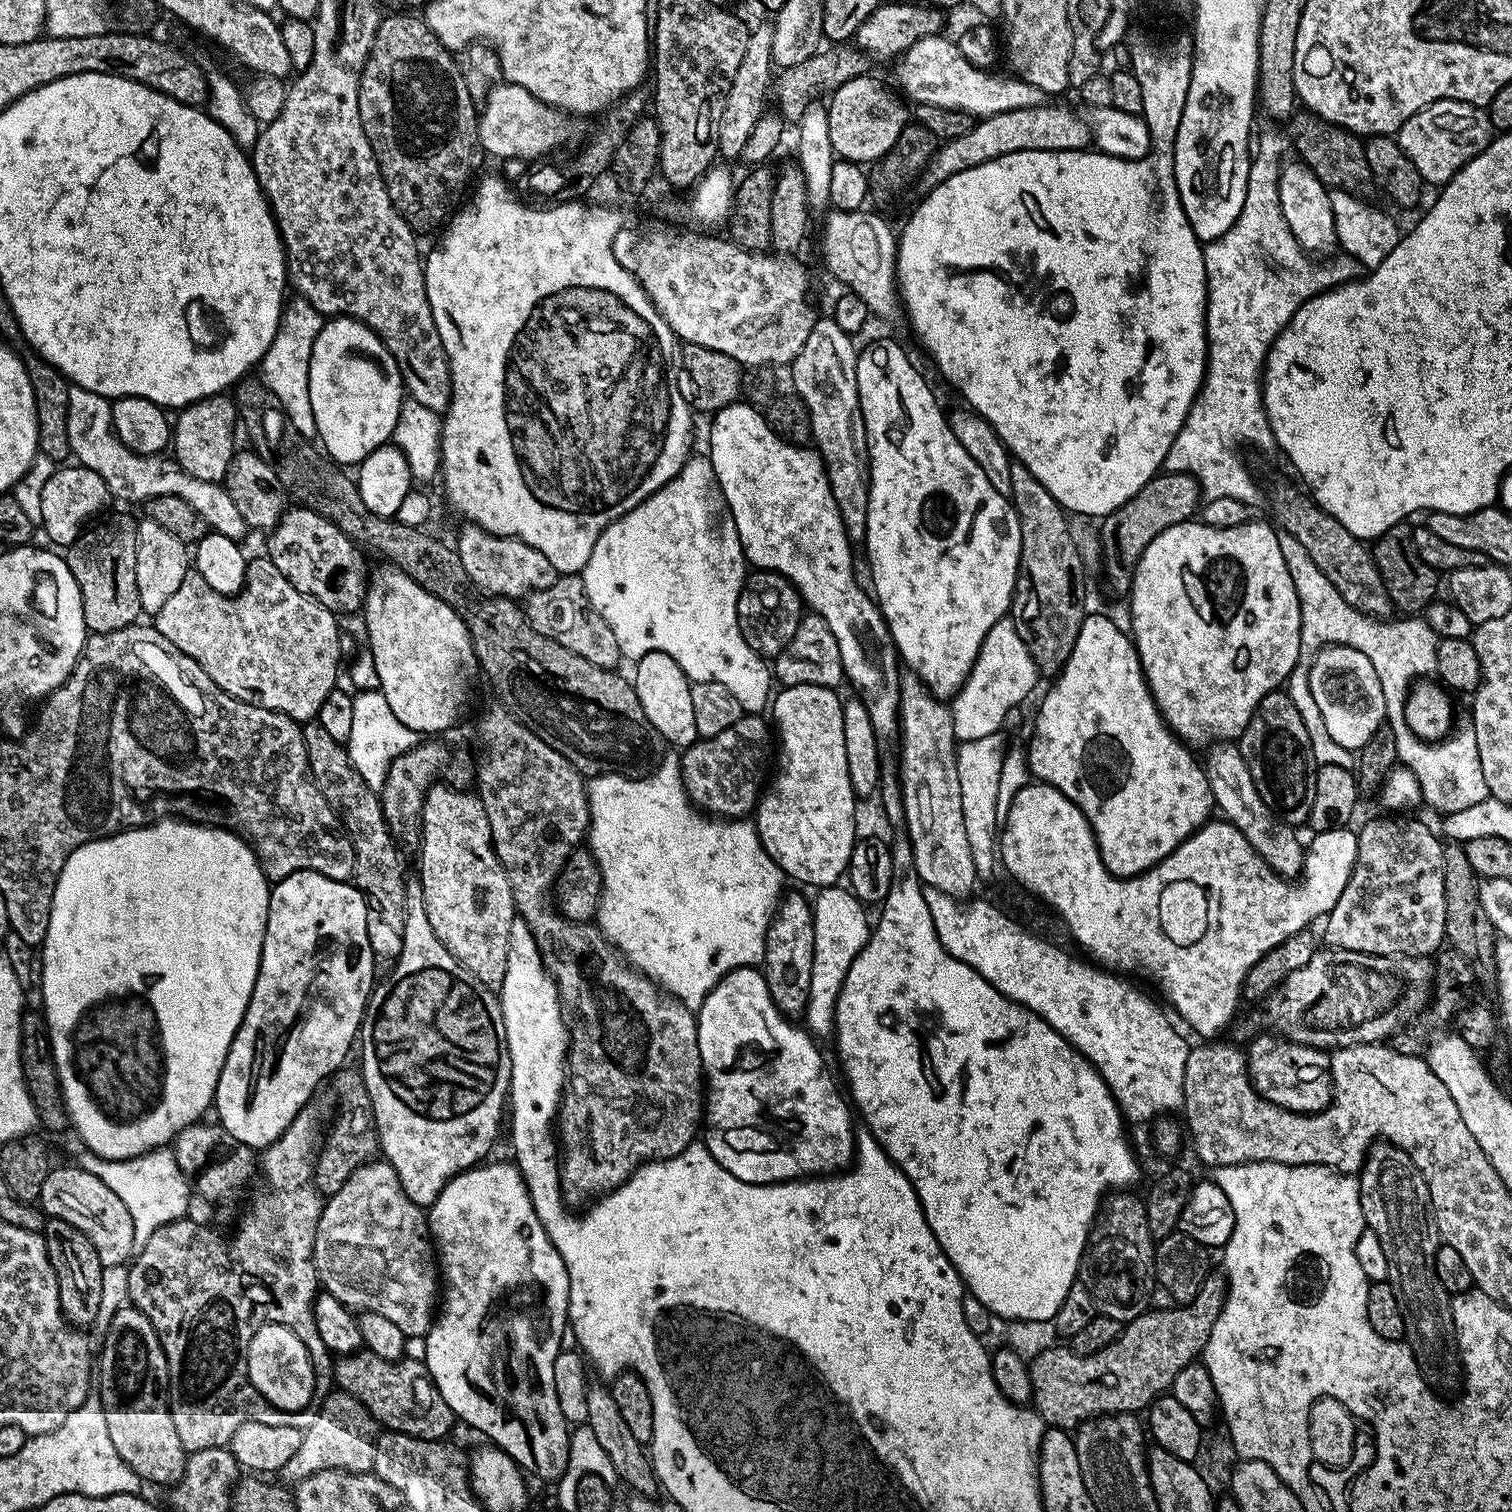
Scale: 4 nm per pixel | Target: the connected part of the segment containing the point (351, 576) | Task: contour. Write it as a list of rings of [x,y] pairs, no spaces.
[[[292,506],[281,516],[279,524],[267,533],[269,560],[282,570],[282,578],[326,610],[343,614],[359,613],[364,607],[369,569],[364,569],[364,556],[357,543],[334,523],[314,509]]]

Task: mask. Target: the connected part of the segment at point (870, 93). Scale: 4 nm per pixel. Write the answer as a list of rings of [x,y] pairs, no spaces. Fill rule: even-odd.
[[[872,74],[856,76],[835,89],[827,103],[830,142],[839,158],[859,164],[880,160],[894,146],[898,136],[910,120],[909,109]]]

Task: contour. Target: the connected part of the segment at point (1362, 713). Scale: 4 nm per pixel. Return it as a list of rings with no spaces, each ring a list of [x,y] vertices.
[[[1344,644],[1325,646],[1320,649],[1309,667],[1308,681],[1310,694],[1314,694],[1314,702],[1322,714],[1322,722],[1326,722],[1326,734],[1330,734],[1330,738],[1334,738],[1338,746],[1358,750],[1366,746],[1366,742],[1374,738],[1374,730],[1378,730],[1380,725],[1385,723],[1387,708],[1383,700],[1383,682],[1378,678],[1366,653],[1360,653]]]

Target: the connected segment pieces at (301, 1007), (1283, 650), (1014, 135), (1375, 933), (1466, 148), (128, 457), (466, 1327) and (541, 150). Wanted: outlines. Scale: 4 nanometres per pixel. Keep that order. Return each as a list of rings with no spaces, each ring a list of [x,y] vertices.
[[[302,870],[277,880],[271,885],[268,893],[268,921],[262,942],[262,958],[260,959],[258,978],[254,982],[252,997],[246,1006],[246,1014],[242,1018],[242,1022],[234,1034],[234,1042],[226,1054],[226,1062],[222,1066],[222,1074],[218,1078],[214,1101],[214,1112],[220,1115],[219,1127],[223,1128],[237,1145],[245,1144],[248,1148],[263,1150],[273,1144],[284,1133],[286,1126],[290,1126],[290,1122],[294,1122],[296,1115],[306,1107],[309,1100],[317,1095],[316,1087],[328,1075],[329,1079],[347,1061],[344,1059],[347,1058],[348,1051],[351,1048],[353,1051],[354,1045],[357,1043],[360,1024],[364,1020],[364,1010],[367,1008],[368,998],[372,994],[374,987],[372,975],[377,975],[377,972],[368,937],[368,904],[364,901],[363,894],[356,889],[355,883],[335,880],[329,876],[323,876],[320,872]]]
[[[1256,518],[1249,519],[1242,526],[1229,528],[1211,528],[1195,519],[1184,521],[1178,526],[1170,526],[1170,530],[1162,530],[1150,546],[1142,554],[1132,579],[1130,597],[1132,596],[1132,628],[1130,635],[1136,646],[1136,653],[1144,671],[1144,680],[1152,691],[1154,702],[1158,706],[1169,728],[1189,745],[1209,745],[1211,742],[1236,742],[1246,730],[1258,702],[1266,698],[1266,694],[1277,691],[1287,681],[1294,666],[1300,663],[1300,631],[1302,630],[1302,614],[1298,602],[1298,590],[1294,590],[1294,581],[1290,578],[1290,570],[1286,570],[1286,558],[1282,558],[1282,546],[1277,529],[1271,523],[1263,524]]]
[[[1035,104],[1029,108],[1006,110],[1002,114],[985,116],[977,119],[966,134],[953,140],[943,141],[937,147],[932,159],[924,165],[918,177],[921,193],[927,194],[937,188],[946,178],[954,174],[962,174],[962,170],[970,170],[974,166],[982,166],[982,162],[990,162],[994,158],[1002,158],[1006,154],[1025,152],[1026,150],[1046,150],[1047,152],[1078,152],[1087,149],[1093,143],[1092,130],[1087,119],[1084,120],[1072,108],[1064,104]]]
[[[1384,816],[1368,821],[1357,831],[1355,866],[1338,902],[1327,913],[1322,932],[1329,948],[1371,956],[1431,957],[1445,943],[1446,898],[1444,844],[1422,822],[1411,816]]]
[[[1436,100],[1401,126],[1398,139],[1406,158],[1410,158],[1418,174],[1422,174],[1425,185],[1443,186],[1494,139],[1494,129],[1492,119],[1481,105],[1461,100]]]
[[[69,387],[66,434],[70,438],[71,455],[75,463],[94,470],[106,482],[110,494],[117,501],[143,502],[158,498],[162,494],[174,494],[182,498],[182,502],[190,502],[190,506],[194,506],[194,510],[202,514],[202,518],[211,531],[226,534],[226,538],[237,542],[243,541],[246,525],[223,483],[202,481],[199,478],[191,477],[167,455],[141,455],[130,448],[114,431],[112,407],[109,397],[94,394],[94,390]]]
[[[481,1163],[475,1168],[469,1168],[448,1182],[448,1185],[438,1194],[438,1198],[427,1209],[428,1230],[434,1241],[438,1256],[438,1264],[442,1269],[442,1296],[448,1301],[439,1309],[434,1323],[424,1336],[424,1360],[428,1373],[438,1386],[442,1398],[446,1398],[446,1406],[450,1406],[453,1417],[457,1421],[465,1420],[472,1428],[477,1428],[484,1436],[489,1436],[491,1443],[504,1451],[529,1477],[537,1476],[540,1480],[556,1482],[567,1466],[570,1425],[562,1418],[562,1410],[558,1410],[558,1398],[554,1394],[554,1358],[562,1350],[560,1339],[569,1327],[568,1299],[570,1298],[570,1278],[566,1274],[566,1262],[562,1262],[562,1254],[550,1242],[542,1222],[532,1205],[524,1178],[520,1175],[515,1163],[488,1164]]]
[[[496,82],[489,88],[479,109],[478,119],[480,147],[489,157],[501,156],[504,160],[517,156],[520,160],[539,161],[544,158],[539,156],[562,147],[572,136],[572,124],[568,121],[571,119],[561,109],[534,98],[530,90],[507,82]]]

